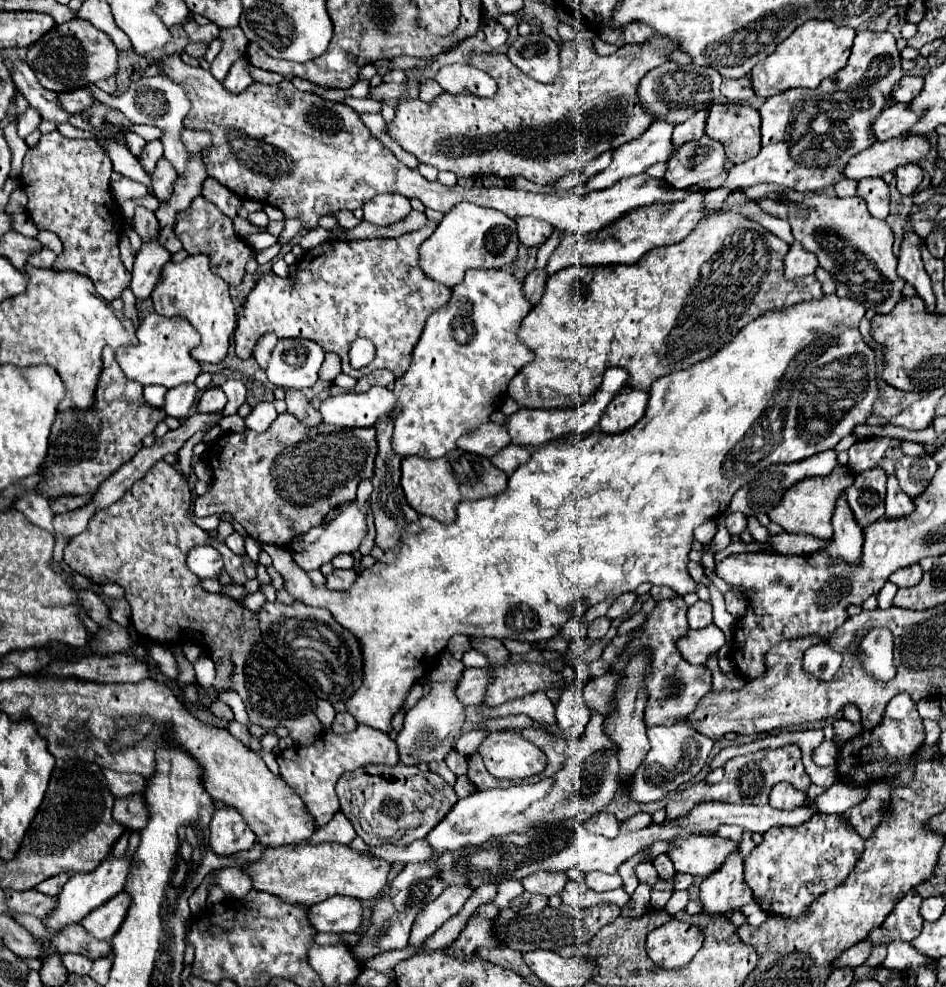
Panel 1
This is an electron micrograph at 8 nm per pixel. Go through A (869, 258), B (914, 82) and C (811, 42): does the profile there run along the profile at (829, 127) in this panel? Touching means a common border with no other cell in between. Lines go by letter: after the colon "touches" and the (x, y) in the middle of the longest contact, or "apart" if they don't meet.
A: touches (781, 186)
B: touches (893, 90)
C: touches (822, 80)

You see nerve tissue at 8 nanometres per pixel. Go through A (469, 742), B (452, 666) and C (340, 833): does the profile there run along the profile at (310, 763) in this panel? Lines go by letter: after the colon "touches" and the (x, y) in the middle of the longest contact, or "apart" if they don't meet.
A: apart
B: touches (398, 750)
C: touches (330, 820)

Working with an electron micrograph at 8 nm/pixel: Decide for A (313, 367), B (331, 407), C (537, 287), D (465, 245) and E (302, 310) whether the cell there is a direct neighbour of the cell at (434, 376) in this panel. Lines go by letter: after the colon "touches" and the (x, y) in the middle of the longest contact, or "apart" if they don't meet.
A: apart
B: touches (396, 399)
C: touches (526, 296)
D: touches (475, 268)
E: touches (422, 332)

